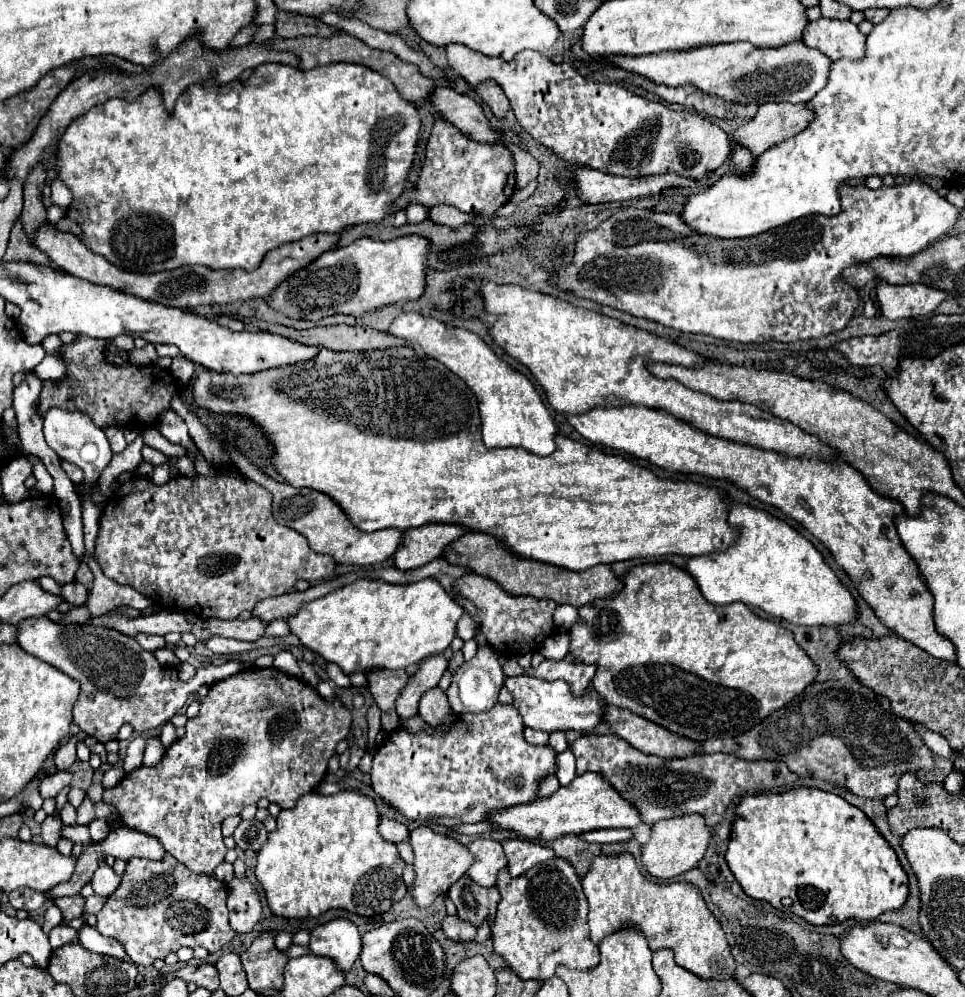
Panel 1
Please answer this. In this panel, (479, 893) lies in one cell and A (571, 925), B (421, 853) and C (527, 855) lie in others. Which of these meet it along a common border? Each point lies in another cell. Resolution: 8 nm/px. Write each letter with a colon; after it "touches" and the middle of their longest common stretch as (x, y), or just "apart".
A: touches (497, 904)
B: touches (453, 883)
C: apart

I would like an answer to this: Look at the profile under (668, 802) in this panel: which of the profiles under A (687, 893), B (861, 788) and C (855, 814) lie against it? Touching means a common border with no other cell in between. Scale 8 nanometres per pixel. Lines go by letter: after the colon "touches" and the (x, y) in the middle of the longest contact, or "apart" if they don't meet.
A: apart
B: touches (749, 759)
C: touches (751, 794)

